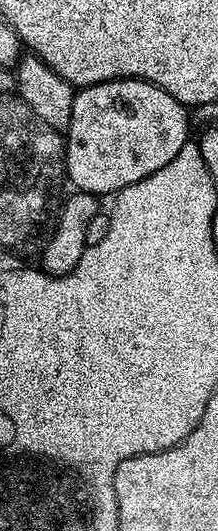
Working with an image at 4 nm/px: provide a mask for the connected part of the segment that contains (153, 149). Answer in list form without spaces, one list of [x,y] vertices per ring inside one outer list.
[[[114,79],[78,88],[73,101],[73,117],[65,132],[65,175],[68,180],[71,178],[70,186],[96,197],[111,197],[116,191],[157,173],[157,169],[169,165],[188,143],[187,115],[188,108],[165,93],[165,89],[143,79]]]

